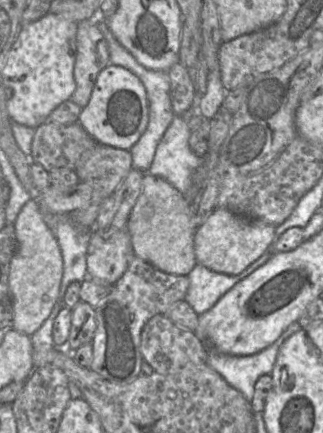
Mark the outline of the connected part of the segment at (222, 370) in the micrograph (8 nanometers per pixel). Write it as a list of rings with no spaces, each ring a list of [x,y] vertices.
[[[298,322],[292,323],[271,346],[251,356],[229,355],[209,348],[207,364],[250,402],[257,380],[272,372],[281,345],[300,329]]]

